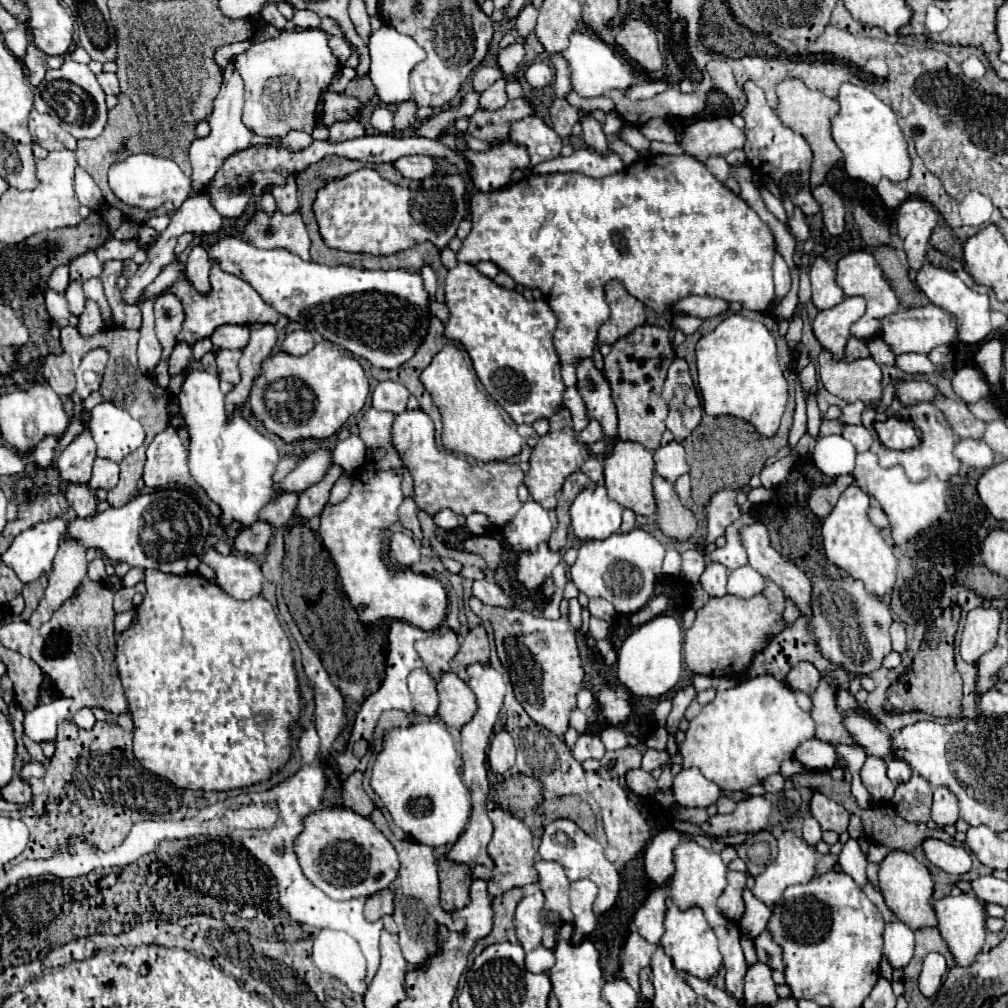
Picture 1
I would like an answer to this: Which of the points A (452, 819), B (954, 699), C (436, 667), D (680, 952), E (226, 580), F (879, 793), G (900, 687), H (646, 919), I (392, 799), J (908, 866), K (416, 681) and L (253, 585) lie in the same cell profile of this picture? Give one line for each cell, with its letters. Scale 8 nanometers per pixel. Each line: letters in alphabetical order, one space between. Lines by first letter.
A I
B G
C
D
E L
F
H
J
K

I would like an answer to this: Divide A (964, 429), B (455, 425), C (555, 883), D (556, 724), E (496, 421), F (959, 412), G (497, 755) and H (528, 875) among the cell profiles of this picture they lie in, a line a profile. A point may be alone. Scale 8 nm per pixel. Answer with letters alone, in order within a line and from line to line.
A F
B E
C
D
G
H

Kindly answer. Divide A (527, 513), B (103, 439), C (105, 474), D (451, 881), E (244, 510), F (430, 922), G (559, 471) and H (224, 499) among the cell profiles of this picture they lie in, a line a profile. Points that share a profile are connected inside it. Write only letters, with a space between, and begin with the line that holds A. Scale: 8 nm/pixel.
A
B
C
D
E H
F
G

